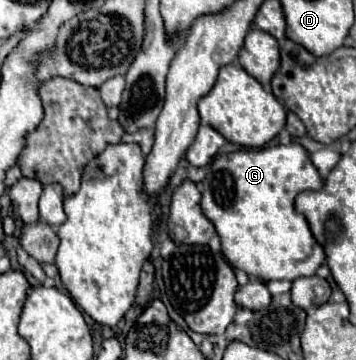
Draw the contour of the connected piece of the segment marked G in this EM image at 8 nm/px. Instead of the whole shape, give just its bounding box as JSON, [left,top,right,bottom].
[202,143,324,283]

